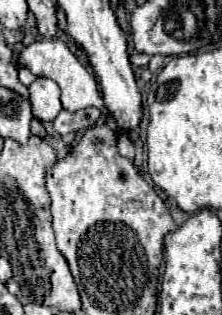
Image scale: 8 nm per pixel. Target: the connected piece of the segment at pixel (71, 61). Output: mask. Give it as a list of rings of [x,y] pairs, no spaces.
[[[40,39],[40,41],[34,41],[32,45],[28,45],[28,47],[22,51],[22,61],[20,61],[20,65],[26,67],[26,69],[30,69],[32,73],[36,73],[36,69],[42,69],[42,75],[44,75],[44,77],[50,77],[50,79],[56,81],[56,83],[60,85],[60,89],[62,89],[62,107],[64,107],[66,111],[72,111],[72,113],[74,113],[74,111],[80,111],[80,109],[86,109],[86,107],[98,107],[98,109],[102,111],[102,115],[106,117],[106,125],[108,125],[114,133],[118,133],[118,137],[120,137],[120,139],[118,139],[118,151],[120,151],[124,157],[134,159],[134,145],[132,145],[128,133],[122,131],[120,127],[116,127],[114,119],[110,117],[108,109],[104,107],[102,97],[100,97],[100,93],[98,93],[96,79],[80,65],[80,61],[68,51],[68,47],[66,47],[60,39]]]

